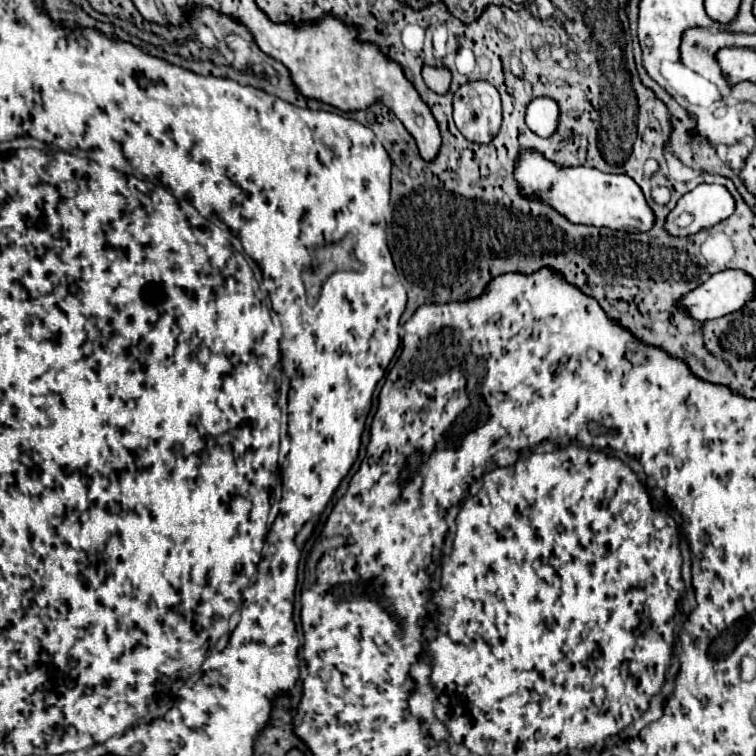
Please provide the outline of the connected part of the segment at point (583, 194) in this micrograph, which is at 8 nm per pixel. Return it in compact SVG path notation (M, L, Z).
M536 151L520 155L516 167L516 179L524 195L532 195L554 207L572 223L584 223L594 227L608 227L626 233L650 231L656 223L652 207L646 203L642 189L628 175L602 173L592 167L562 167L558 169L552 161L544 159Z

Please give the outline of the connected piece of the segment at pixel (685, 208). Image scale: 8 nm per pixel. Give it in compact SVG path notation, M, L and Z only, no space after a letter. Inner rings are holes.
M702 183L680 198L666 219L666 229L672 235L698 233L704 227L728 219L734 207L736 203L724 185Z

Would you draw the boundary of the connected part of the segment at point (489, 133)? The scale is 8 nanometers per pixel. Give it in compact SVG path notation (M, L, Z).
M486 81L462 85L454 95L454 121L462 135L476 143L488 143L502 123L500 95Z

